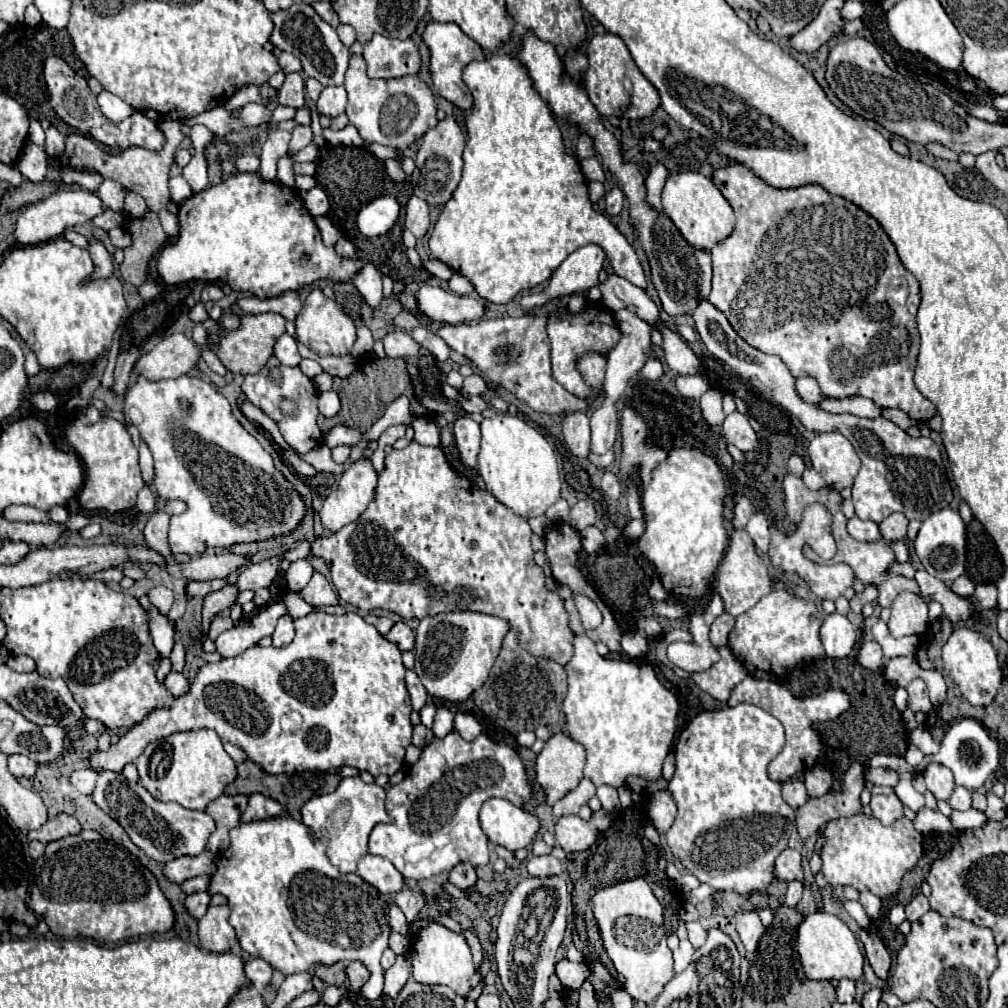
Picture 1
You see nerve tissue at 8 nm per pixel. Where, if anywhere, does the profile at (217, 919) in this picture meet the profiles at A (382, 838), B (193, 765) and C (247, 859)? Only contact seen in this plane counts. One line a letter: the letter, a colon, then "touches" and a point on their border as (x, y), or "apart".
A: apart
B: apart
C: touches (232, 925)

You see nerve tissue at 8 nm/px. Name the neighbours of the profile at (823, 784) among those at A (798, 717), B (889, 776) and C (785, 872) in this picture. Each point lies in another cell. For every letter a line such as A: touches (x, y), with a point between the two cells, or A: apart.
A: touches (813, 765)
B: apart
C: apart

